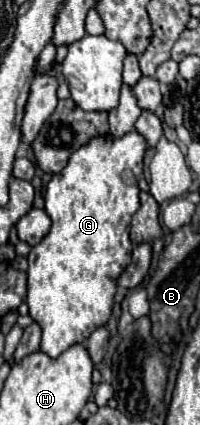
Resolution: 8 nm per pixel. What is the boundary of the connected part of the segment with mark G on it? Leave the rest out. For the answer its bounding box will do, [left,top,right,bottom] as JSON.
[27,130,147,358]

